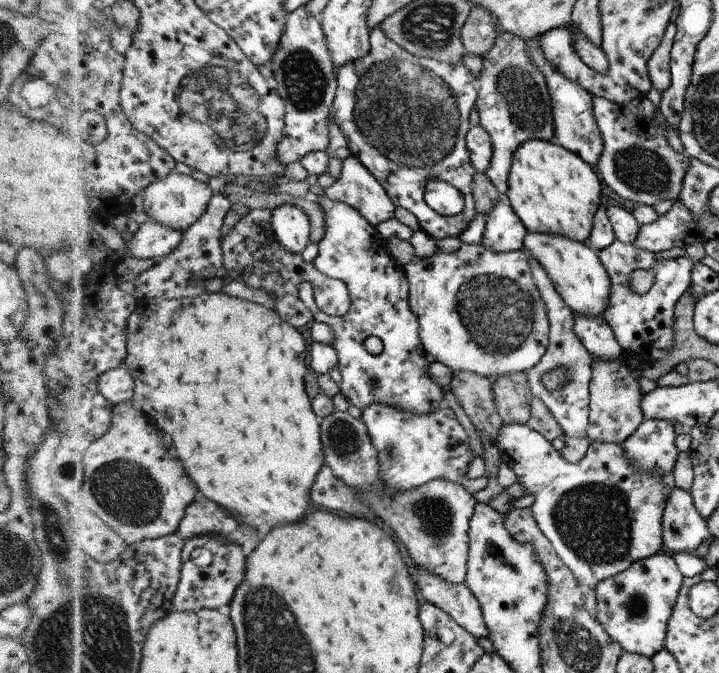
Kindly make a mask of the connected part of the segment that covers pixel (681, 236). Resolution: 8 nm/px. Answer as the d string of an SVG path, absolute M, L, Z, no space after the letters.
M677 200L656 222L641 225L634 245L657 253L678 246L688 247L699 239L698 224L694 222L694 216Z

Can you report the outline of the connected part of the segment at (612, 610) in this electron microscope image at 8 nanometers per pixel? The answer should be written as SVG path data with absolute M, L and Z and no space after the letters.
M664 552L633 563L631 568L595 587L598 602L596 617L607 629L608 636L624 651L652 657L665 648L668 622L682 591L683 578L677 562Z

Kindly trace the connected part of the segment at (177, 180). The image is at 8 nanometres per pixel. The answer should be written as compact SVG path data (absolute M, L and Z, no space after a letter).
M175 171L168 175L167 178L156 180L146 190L144 194L145 208L155 221L172 225L186 232L203 218L215 194L210 184L200 182L194 176L187 176Z

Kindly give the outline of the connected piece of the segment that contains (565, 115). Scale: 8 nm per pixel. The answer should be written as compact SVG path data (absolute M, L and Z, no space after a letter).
M538 37L526 40L527 52L530 53L532 65L543 74L551 101L554 103L554 118L556 138L559 146L575 153L583 158L587 164L595 167L599 163L600 155L603 154L603 136L599 124L595 120L593 111L593 96L576 81L572 81L562 74L555 64L545 55L539 43Z

